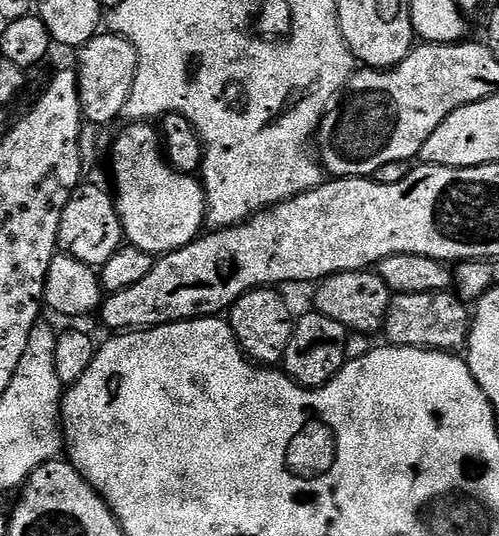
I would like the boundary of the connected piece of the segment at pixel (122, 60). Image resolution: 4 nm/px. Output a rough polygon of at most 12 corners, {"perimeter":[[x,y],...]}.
{"perimeter":[[98,34],[76,49],[82,117],[129,108],[135,46]]}

